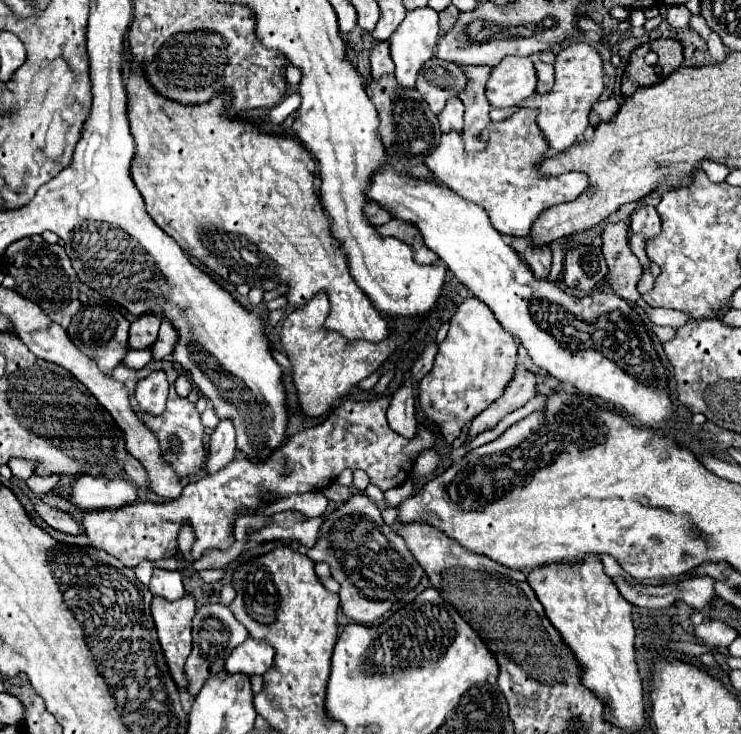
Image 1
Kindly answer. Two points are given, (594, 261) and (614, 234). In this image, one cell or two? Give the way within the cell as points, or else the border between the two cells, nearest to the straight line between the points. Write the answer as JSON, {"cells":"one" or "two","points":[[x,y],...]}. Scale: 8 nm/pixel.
{"cells":"two","points":[[602,248],[602,252],[605,256],[605,261],[607,262],[608,267],[608,273],[607,275],[605,275],[603,284]]}

